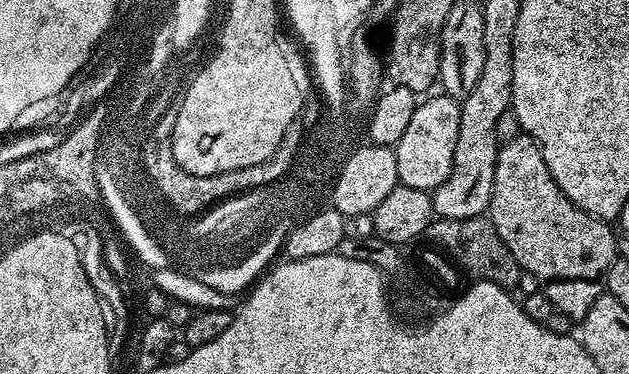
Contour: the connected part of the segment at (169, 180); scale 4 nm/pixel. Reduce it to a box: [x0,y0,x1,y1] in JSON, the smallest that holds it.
[149,115,298,217]

